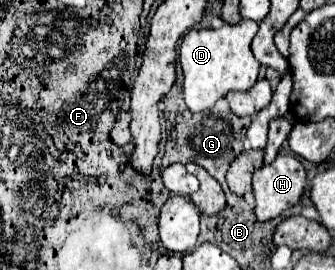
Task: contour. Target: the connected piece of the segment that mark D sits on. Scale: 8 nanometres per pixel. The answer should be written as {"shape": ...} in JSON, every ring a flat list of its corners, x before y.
{"shape":[[242,19,222,29,192,29,180,45,180,67,184,73,184,99,190,111,206,111,230,91,248,91,258,81,260,63,254,59,250,43,258,33,258,23]]}

